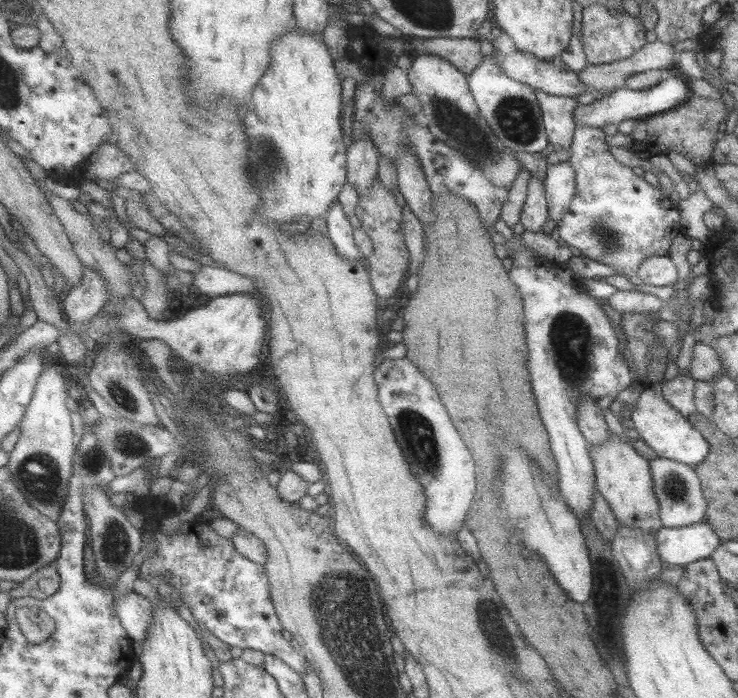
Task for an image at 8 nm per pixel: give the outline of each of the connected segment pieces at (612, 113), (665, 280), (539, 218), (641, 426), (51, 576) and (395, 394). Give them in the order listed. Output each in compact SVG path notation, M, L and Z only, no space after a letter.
M670 76L659 81L655 86L643 90L631 90L629 87L612 89L608 95L593 99L590 104L578 103L572 112L574 124L584 124L593 128L602 128L606 124L619 124L623 120L642 120L651 115L671 110L680 105L691 90L687 87L687 79L682 76Z
M668 255L646 258L634 274L636 282L651 284L651 286L671 286L678 280L675 265Z
M531 177L526 188L526 199L521 207L519 224L524 230L536 233L541 231L541 226L547 219L544 186L535 177Z
M659 384L653 388L646 388L637 398L635 410L631 412L630 419L633 421L633 429L637 431L640 440L661 458L668 458L692 467L698 465L709 452L709 444L703 436L687 422L686 417L681 416L662 398Z
M47 565L46 567L40 568L29 579L20 582L7 595L11 600L26 596L43 600L53 596L61 588L61 585L62 578L58 567L55 565Z
M407 356L400 360L381 361L379 371L375 372L375 381L379 384L379 401L390 417L395 437L403 452L407 452L407 460L411 460L419 484L427 488L426 523L438 534L455 532L463 526L473 502L475 474L471 454L447 418L434 384Z

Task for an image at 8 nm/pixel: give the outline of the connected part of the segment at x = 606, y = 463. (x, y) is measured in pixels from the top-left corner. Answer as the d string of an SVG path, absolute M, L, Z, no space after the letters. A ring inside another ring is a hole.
M611 432L607 443L590 447L590 457L594 468L596 492L609 505L618 524L638 528L644 533L656 533L662 527L662 522L654 496L648 460L635 453L630 440L626 443Z

